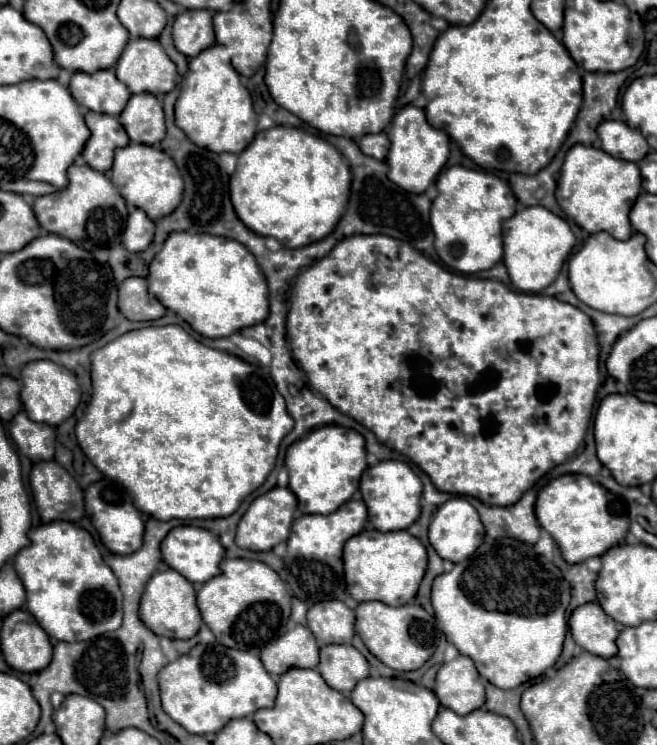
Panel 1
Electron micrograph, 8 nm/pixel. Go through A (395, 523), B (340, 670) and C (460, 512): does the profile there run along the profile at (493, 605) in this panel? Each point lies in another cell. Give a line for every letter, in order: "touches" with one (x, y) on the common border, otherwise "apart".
A: apart
B: apart
C: touches (472, 553)

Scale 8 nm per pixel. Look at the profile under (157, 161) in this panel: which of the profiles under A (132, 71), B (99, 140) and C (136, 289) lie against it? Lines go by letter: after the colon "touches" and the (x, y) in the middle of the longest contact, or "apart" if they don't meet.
A: apart
B: touches (113, 156)
C: apart

